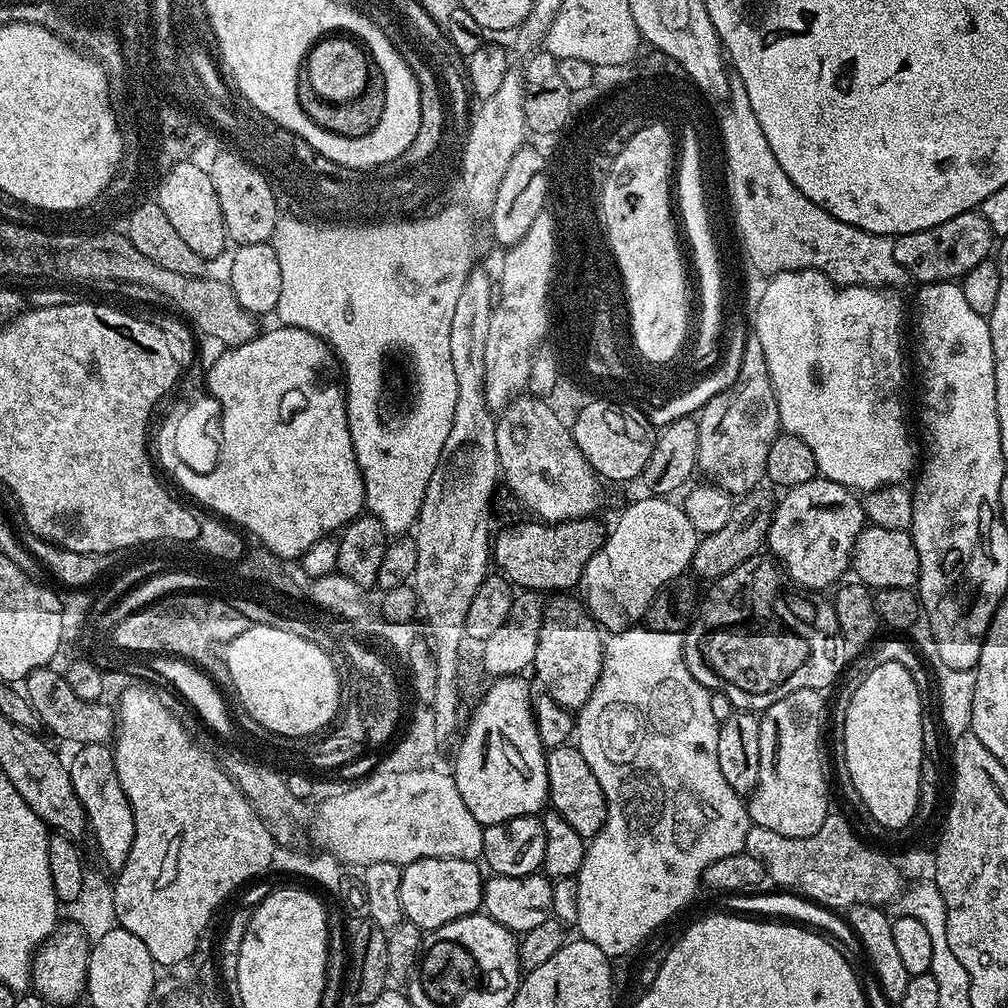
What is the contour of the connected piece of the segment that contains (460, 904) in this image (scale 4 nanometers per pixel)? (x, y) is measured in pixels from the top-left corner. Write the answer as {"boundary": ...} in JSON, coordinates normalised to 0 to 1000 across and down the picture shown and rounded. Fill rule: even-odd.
{"boundary":[[[419,851],[400,858],[397,886],[402,914],[419,923],[428,923],[475,906],[480,895],[481,874],[475,860],[473,854],[458,851]]]}

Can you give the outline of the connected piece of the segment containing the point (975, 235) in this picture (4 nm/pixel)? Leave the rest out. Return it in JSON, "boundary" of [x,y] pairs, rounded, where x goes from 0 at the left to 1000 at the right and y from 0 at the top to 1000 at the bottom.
{"boundary":[[[965,208],[950,212],[950,216],[942,216],[942,220],[890,234],[885,238],[885,243],[891,264],[901,269],[906,279],[909,277],[913,282],[929,282],[932,278],[951,279],[962,268],[966,268],[970,260],[981,257],[986,250],[986,235],[982,220],[978,220],[972,209]]]}

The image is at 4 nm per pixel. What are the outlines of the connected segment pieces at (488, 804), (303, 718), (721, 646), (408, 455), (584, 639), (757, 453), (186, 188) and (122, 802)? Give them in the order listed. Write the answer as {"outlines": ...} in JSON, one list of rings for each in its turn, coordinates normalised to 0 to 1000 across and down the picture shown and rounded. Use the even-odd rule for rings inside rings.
{"outlines":[[[[519,670],[496,671],[487,676],[488,680],[481,685],[476,699],[469,704],[464,714],[464,723],[459,723],[460,731],[452,744],[450,769],[454,788],[458,788],[462,804],[466,804],[466,808],[470,808],[470,812],[474,812],[474,815],[481,819],[515,810],[533,809],[545,797],[542,744],[534,732],[534,720],[528,707],[530,687],[524,684],[520,674]]],[[[251,619],[245,625],[244,629],[236,629],[236,633],[232,633],[232,637],[226,639],[226,644],[222,647],[222,656],[228,665],[228,673],[234,682],[233,693],[236,695],[238,701],[244,707],[246,714],[250,718],[272,728],[286,730],[289,732],[297,732],[296,730],[310,730],[313,726],[314,728],[320,727],[325,717],[334,713],[334,708],[330,706],[329,702],[333,702],[333,671],[329,671],[329,663],[325,663],[325,655],[321,655],[321,651],[317,651],[317,647],[313,647],[314,642],[310,637],[306,637],[302,633],[298,633],[293,629],[288,629],[285,625],[278,625],[272,621],[264,621],[263,619]]],[[[755,550],[744,554],[740,558],[736,558],[736,562],[732,562],[724,569],[720,569],[716,574],[709,576],[703,583],[706,584],[699,591],[697,588],[689,611],[687,612],[686,619],[683,620],[678,628],[679,652],[681,653],[681,661],[685,665],[685,669],[688,669],[688,673],[692,677],[696,677],[696,681],[700,681],[703,687],[720,688],[720,692],[724,692],[727,703],[741,704],[754,708],[768,696],[780,692],[780,688],[788,688],[788,685],[821,685],[821,682],[832,673],[833,666],[836,665],[837,658],[841,655],[843,643],[837,637],[837,630],[831,621],[831,613],[827,609],[827,601],[824,594],[818,593],[816,595],[813,592],[816,590],[811,589],[809,586],[795,585],[782,574],[782,568],[774,563],[773,559],[765,551]]],[[[444,210],[444,214],[437,214],[437,218],[425,218],[425,222],[397,222],[397,226],[357,226],[357,230],[341,230],[341,226],[310,226],[305,227],[303,225],[292,225],[294,217],[281,215],[278,216],[274,222],[274,227],[270,233],[270,238],[273,239],[274,251],[276,252],[276,264],[280,267],[280,293],[276,296],[276,304],[274,305],[273,313],[278,313],[277,320],[287,325],[303,325],[308,331],[312,331],[315,335],[319,335],[322,339],[328,343],[329,348],[333,351],[333,356],[337,358],[337,364],[339,366],[339,377],[343,382],[343,392],[345,394],[345,422],[347,423],[347,438],[351,438],[351,454],[355,458],[355,466],[359,470],[359,478],[361,479],[361,498],[364,507],[371,513],[375,514],[375,518],[379,518],[382,528],[386,533],[392,534],[399,532],[410,527],[412,518],[416,513],[416,506],[419,505],[420,495],[423,494],[424,479],[427,478],[428,471],[431,470],[432,463],[435,462],[437,451],[439,448],[439,443],[442,441],[442,435],[445,434],[446,425],[449,422],[450,416],[450,403],[454,394],[454,380],[450,375],[449,360],[446,359],[446,319],[449,318],[450,304],[453,303],[454,292],[458,289],[458,284],[462,283],[462,278],[465,270],[470,265],[470,259],[468,259],[468,218],[464,212],[451,212],[451,210]],[[395,351],[401,351],[401,365],[405,365],[403,369],[403,381],[404,384],[409,384],[409,402],[405,405],[405,410],[398,415],[394,421],[384,421],[381,418],[380,413],[377,411],[377,396],[383,392],[383,386],[381,384],[381,376],[379,375],[379,366],[377,361],[379,357],[387,357],[387,359],[395,359],[395,363],[391,365],[399,365],[399,355],[395,355]]],[[[552,589],[545,595],[548,596],[540,599],[540,612],[534,625],[534,645],[530,645],[528,663],[530,668],[532,667],[533,673],[536,674],[537,681],[540,682],[537,684],[546,692],[550,692],[550,696],[554,696],[554,700],[573,704],[583,695],[595,672],[599,656],[600,632],[597,630],[595,620],[587,614],[587,608],[572,592],[571,596],[567,589]]],[[[748,329],[739,334],[736,363],[728,379],[694,406],[690,418],[693,423],[693,467],[725,492],[749,487],[759,475],[761,451],[775,424],[760,351]]],[[[182,160],[180,163],[170,164],[162,174],[163,180],[159,183],[157,201],[159,207],[165,212],[165,216],[169,216],[169,224],[173,224],[173,228],[184,238],[185,244],[188,244],[188,248],[192,248],[192,252],[203,256],[216,253],[221,248],[222,242],[224,243],[226,229],[220,220],[220,204],[216,204],[216,192],[212,192],[212,181],[207,168],[205,166],[197,167],[190,164],[188,160]]],[[[84,738],[72,746],[75,747],[69,753],[67,767],[69,776],[73,776],[73,788],[77,788],[77,796],[81,796],[83,801],[87,821],[100,855],[108,861],[108,866],[114,867],[125,855],[133,835],[133,808],[121,784],[121,776],[117,776],[111,742],[107,738]]]]}

